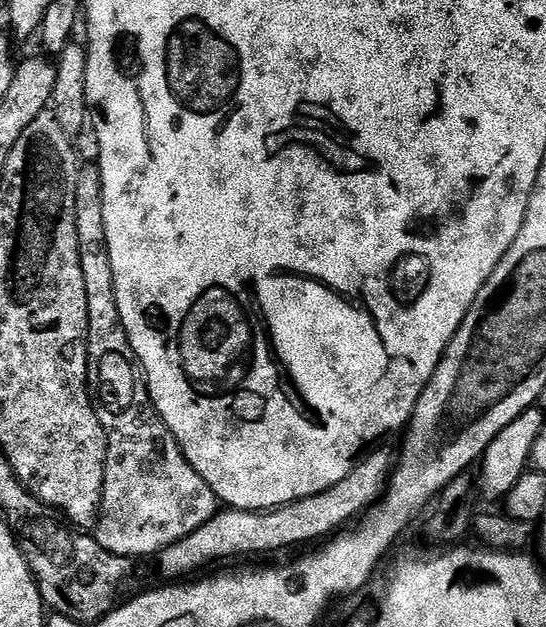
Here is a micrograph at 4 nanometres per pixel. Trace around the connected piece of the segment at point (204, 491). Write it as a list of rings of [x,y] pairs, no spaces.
[[[140,386],[138,408],[106,412],[100,419],[108,435],[104,501],[96,522],[96,541],[116,556],[155,557],[166,546],[194,534],[216,515],[218,501],[210,486],[190,466],[174,434],[156,413],[148,386]]]

